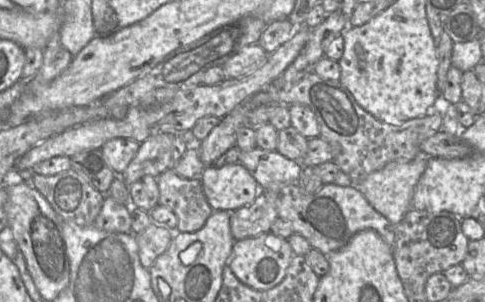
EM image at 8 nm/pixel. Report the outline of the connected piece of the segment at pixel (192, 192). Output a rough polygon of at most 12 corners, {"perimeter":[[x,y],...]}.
{"perimeter":[[169,168],[157,177],[159,204],[177,231],[195,232],[213,209],[200,177]]}

